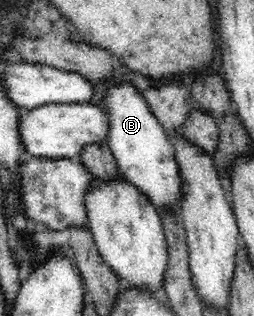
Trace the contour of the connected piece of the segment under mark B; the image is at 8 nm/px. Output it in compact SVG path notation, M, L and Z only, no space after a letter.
M113 83L109 85L109 91L107 91L107 99L103 101L105 105L106 123L109 123L109 131L107 133L107 143L91 143L91 145L85 145L80 150L79 157L77 158L87 171L93 174L93 179L97 178L115 178L122 174L122 177L129 178L131 182L143 194L147 195L147 198L151 199L151 203L154 203L157 207L160 215L161 211L173 212L178 214L179 224L183 224L180 212L180 177L179 177L179 164L176 163L175 152L172 151L171 143L169 143L168 133L165 133L163 126L158 122L158 118L154 116L151 107L147 106L145 98L141 97L135 87L127 85L127 83Z

